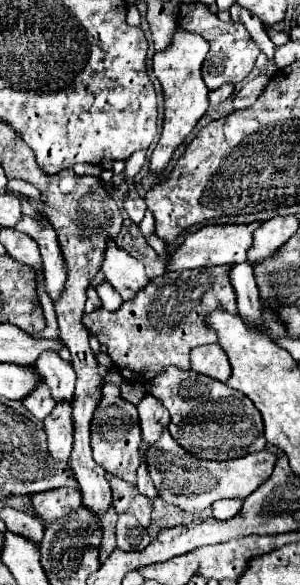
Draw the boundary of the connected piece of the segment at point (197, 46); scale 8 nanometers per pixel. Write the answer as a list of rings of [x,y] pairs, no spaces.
[[[176,29],[170,45],[164,51],[156,53],[152,59],[154,75],[158,77],[162,91],[164,91],[164,129],[162,129],[160,141],[154,147],[152,159],[150,159],[150,169],[156,173],[164,171],[174,149],[186,139],[186,135],[190,135],[190,131],[194,129],[198,119],[208,109],[208,89],[200,75],[200,69],[202,69],[202,63],[204,63],[208,51],[210,51],[210,45],[202,35],[190,33],[184,29]]]

